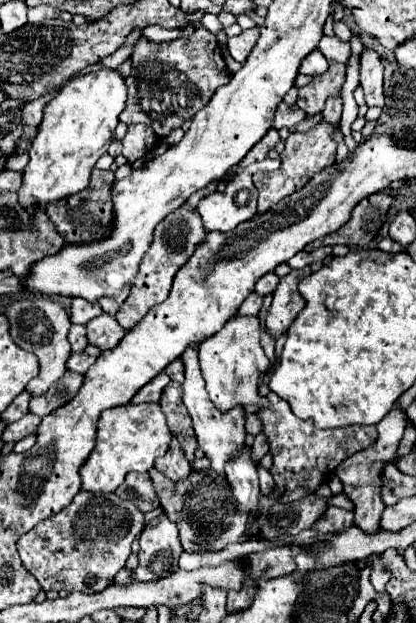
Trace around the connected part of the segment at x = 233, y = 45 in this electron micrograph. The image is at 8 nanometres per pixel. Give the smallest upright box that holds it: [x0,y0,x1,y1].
[226,29,260,63]

